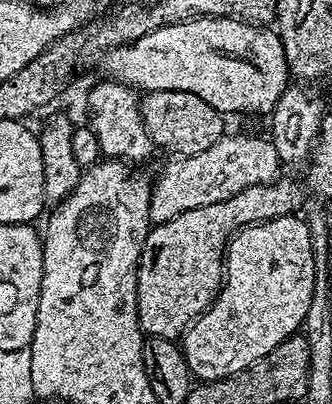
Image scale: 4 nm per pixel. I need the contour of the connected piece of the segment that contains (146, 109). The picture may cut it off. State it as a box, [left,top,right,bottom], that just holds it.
[139,91,225,157]

